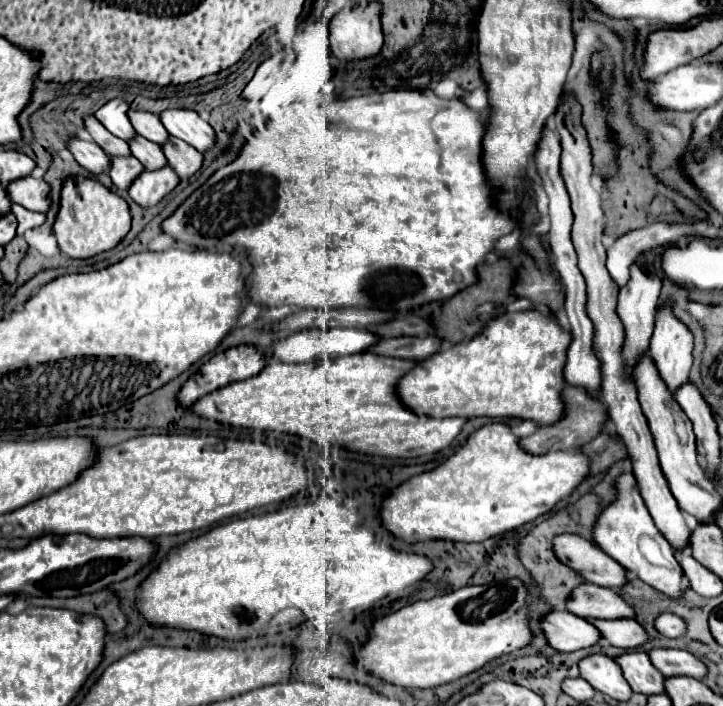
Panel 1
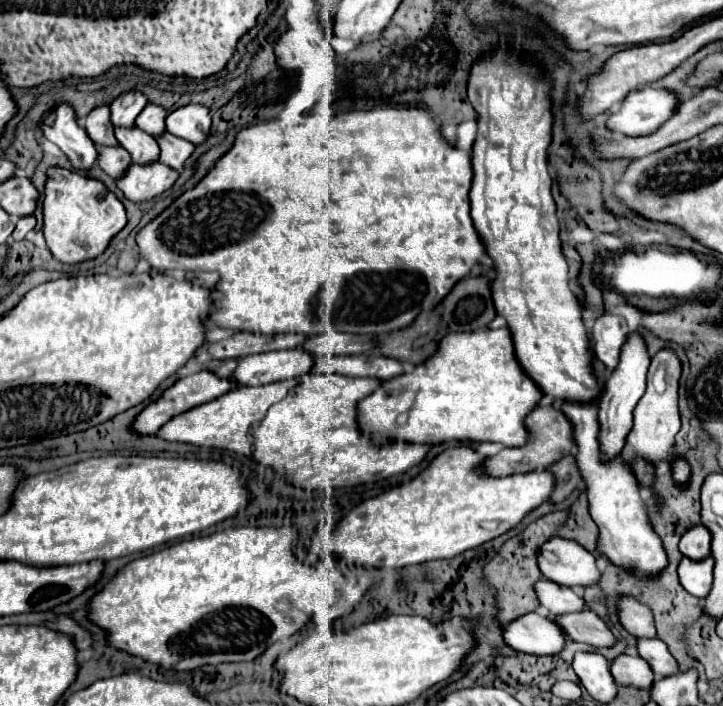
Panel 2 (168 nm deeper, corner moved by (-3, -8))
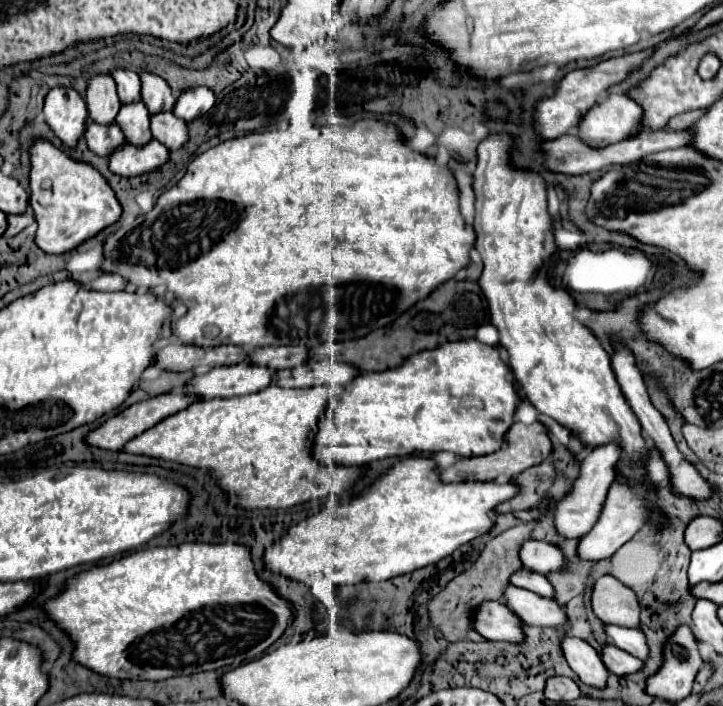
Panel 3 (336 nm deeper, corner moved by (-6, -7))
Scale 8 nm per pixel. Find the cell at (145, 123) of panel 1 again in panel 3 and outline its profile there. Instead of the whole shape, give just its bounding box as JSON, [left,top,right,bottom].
[140,73,176,115]

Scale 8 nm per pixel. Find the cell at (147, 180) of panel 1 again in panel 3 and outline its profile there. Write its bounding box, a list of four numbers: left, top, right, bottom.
[108,139,170,179]

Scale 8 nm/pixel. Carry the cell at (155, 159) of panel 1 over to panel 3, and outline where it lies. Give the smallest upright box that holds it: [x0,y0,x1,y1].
[118,101,152,147]

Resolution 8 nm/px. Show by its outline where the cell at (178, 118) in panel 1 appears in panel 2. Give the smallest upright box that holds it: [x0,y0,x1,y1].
[167,104,211,144]

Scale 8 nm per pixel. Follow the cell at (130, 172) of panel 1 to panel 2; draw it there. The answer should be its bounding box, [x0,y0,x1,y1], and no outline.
[97,148,131,178]

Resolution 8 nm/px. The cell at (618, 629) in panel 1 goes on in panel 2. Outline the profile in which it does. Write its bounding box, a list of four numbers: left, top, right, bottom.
[555,610,615,648]

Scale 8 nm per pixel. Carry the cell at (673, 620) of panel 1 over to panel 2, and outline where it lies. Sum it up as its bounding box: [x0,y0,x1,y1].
[617,596,655,638]

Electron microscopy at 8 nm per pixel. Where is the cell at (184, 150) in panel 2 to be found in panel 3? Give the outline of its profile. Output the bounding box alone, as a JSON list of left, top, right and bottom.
[150,113,188,151]

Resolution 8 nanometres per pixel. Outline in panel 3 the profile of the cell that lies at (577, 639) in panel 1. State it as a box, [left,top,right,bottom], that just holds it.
[474,603,524,643]

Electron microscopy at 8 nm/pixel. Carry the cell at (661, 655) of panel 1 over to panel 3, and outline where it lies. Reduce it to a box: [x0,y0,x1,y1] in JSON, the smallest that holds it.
[606,625,650,661]

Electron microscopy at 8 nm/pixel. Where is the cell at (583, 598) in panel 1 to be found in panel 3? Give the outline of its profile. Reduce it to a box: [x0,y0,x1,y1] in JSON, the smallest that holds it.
[512,571,556,599]

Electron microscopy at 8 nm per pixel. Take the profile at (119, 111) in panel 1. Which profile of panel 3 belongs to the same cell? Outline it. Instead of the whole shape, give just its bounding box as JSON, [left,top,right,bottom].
[112,69,142,105]

